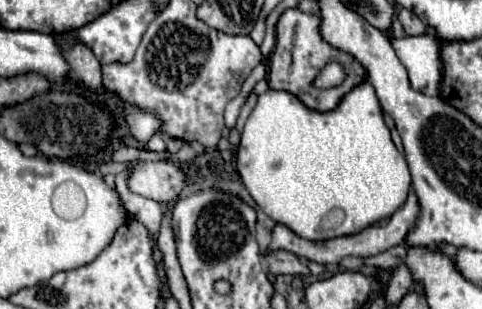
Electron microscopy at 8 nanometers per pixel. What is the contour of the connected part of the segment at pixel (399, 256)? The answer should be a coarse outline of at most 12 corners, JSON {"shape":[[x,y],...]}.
{"shape":[[397,245],[363,263],[393,269],[405,263],[405,245]]}

